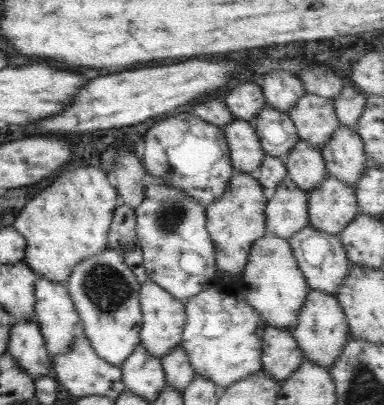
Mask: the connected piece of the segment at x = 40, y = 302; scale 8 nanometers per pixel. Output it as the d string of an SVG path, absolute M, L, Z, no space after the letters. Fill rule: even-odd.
M39 275L35 285L35 317L53 358L70 349L80 330L80 316L64 284Z

